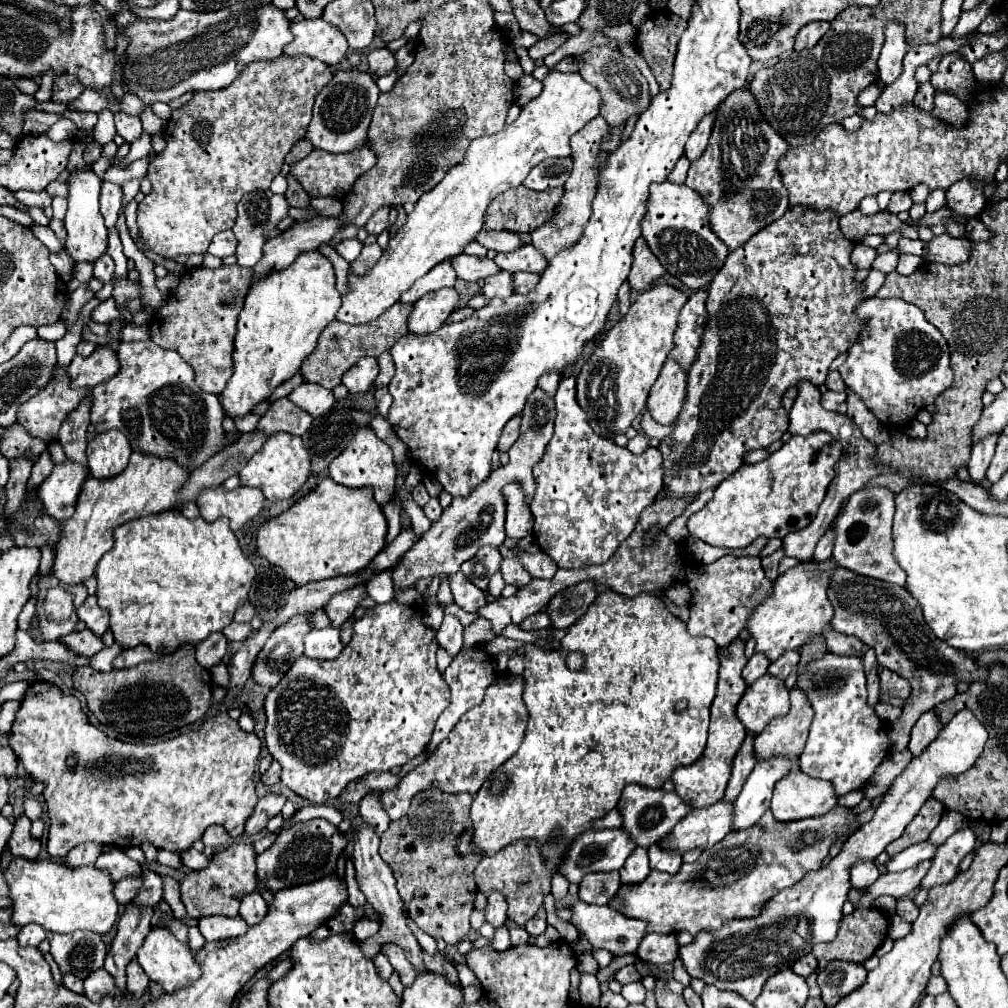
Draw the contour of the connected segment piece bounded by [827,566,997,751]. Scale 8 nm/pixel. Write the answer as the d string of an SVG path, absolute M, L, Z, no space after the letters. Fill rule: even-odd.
M837 566L831 576L827 598L835 610L831 626L843 634L857 636L863 644L875 650L879 666L895 670L897 674L901 674L911 682L911 696L905 700L901 716L895 722L891 722L887 730L890 749L893 751L907 749L909 732L917 722L917 718L929 708L937 706L939 702L953 698L957 694L959 680L967 682L983 680L989 676L991 668L997 666L997 664L981 666L971 654L951 648L939 638L935 638L935 634L931 634L931 628L923 622L919 604L901 586L859 576L853 570Z

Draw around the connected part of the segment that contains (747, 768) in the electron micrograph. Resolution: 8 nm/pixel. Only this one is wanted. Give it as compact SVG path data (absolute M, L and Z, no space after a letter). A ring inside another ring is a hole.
M747 732L745 740L743 740L743 746L733 760L733 772L731 772L731 780L727 784L727 790L725 790L725 800L735 800L739 796L739 790L743 788L743 782L747 780L749 772L753 770L753 766L757 762L755 750L753 750L753 740L755 740L755 734Z

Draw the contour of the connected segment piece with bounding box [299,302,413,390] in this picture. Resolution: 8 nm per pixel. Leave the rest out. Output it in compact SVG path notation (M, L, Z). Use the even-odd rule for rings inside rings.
M397 302L395 306L391 306L391 310L387 310L387 314L381 314L375 322L369 322L367 326L349 326L341 322L331 322L331 326L327 326L319 336L315 352L307 356L301 364L299 372L303 374L305 382L315 382L329 390L341 384L341 378L347 372L347 368L351 368L359 358L363 356L379 358L383 352L391 348L391 342L395 342L395 338L401 338L403 334L407 334L407 318L411 310L413 310L413 304Z

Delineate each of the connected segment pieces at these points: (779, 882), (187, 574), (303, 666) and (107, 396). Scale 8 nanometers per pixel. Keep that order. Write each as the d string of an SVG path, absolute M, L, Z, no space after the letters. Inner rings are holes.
M835 806L825 816L803 818L799 822L779 822L767 810L767 814L763 814L763 818L753 826L749 826L747 830L733 830L713 848L703 850L697 862L681 864L681 870L677 874L651 870L649 876L639 884L629 884L629 886L621 884L617 892L617 898L623 900L621 914L625 914L627 918L637 918L647 922L647 930L645 930L647 934L649 932L677 934L681 930L687 930L689 934L697 934L699 930L719 928L725 922L725 918L757 916L759 910L765 906L765 902L771 900L777 892L781 892L791 884L797 884L807 872L819 870L823 858L829 854L831 842L843 834L849 836L851 832L855 832L855 828L857 828L857 818L849 816L849 808L841 808L841 806Z
M165 510L131 520L119 526L113 534L111 552L95 566L97 602L111 614L111 630L115 642L123 648L147 644L151 650L177 650L183 644L197 644L211 632L223 630L233 622L239 604L245 602L255 576L255 566L241 552L227 518L205 522L199 518L185 518L179 510Z
M395 600L375 604L355 620L351 642L333 660L297 658L279 686L265 698L265 742L271 756L283 766L281 782L301 798L323 804L337 798L343 788L369 774L389 772L415 758L431 740L439 714L447 708L447 682L435 666L435 630L423 622L425 608L413 608Z
M153 340L123 342L117 356L121 370L93 390L91 424L97 432L117 428L129 438L133 450L161 458L171 456L193 468L223 448L223 406L217 396L199 390L191 366L175 350L165 350Z

